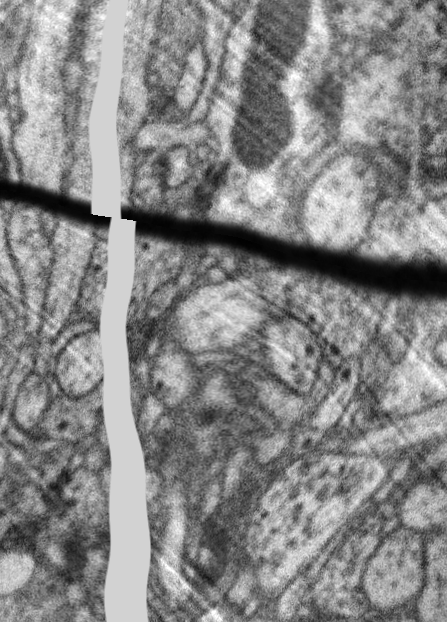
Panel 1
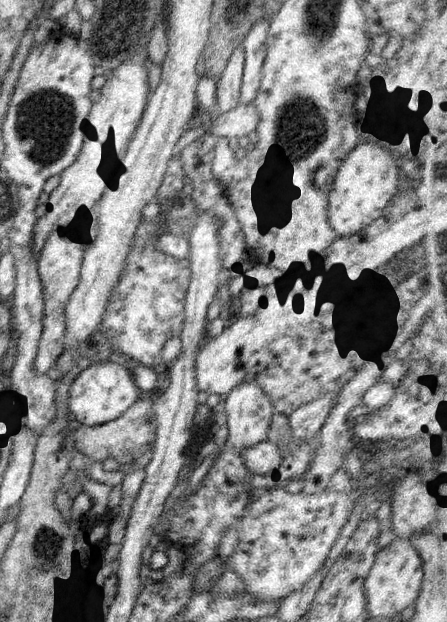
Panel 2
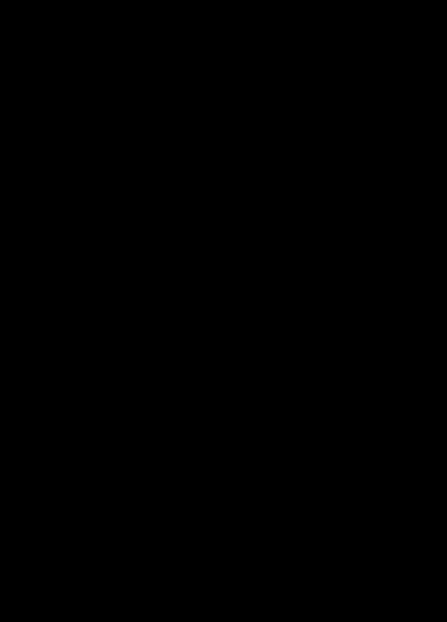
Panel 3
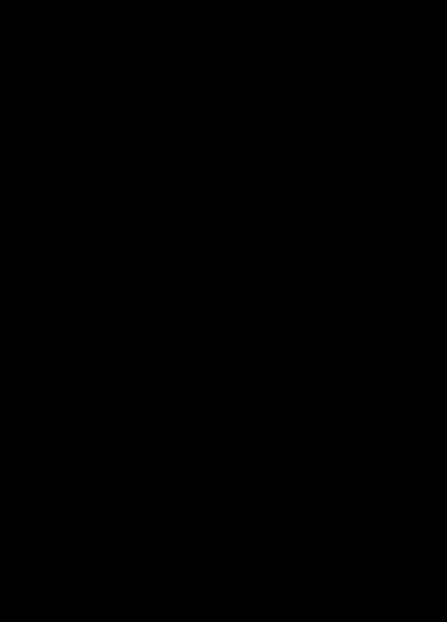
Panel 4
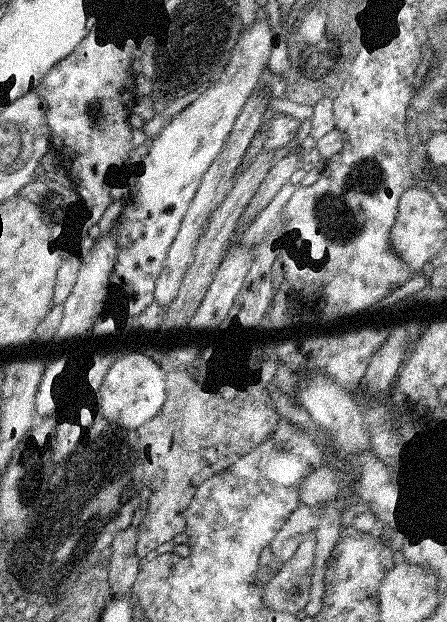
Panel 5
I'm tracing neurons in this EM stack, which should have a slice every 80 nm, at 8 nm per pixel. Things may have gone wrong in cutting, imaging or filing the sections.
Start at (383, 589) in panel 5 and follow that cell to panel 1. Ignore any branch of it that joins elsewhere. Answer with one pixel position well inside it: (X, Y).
(396, 573)

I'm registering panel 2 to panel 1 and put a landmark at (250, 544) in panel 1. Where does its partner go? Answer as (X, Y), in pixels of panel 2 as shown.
(230, 565)

